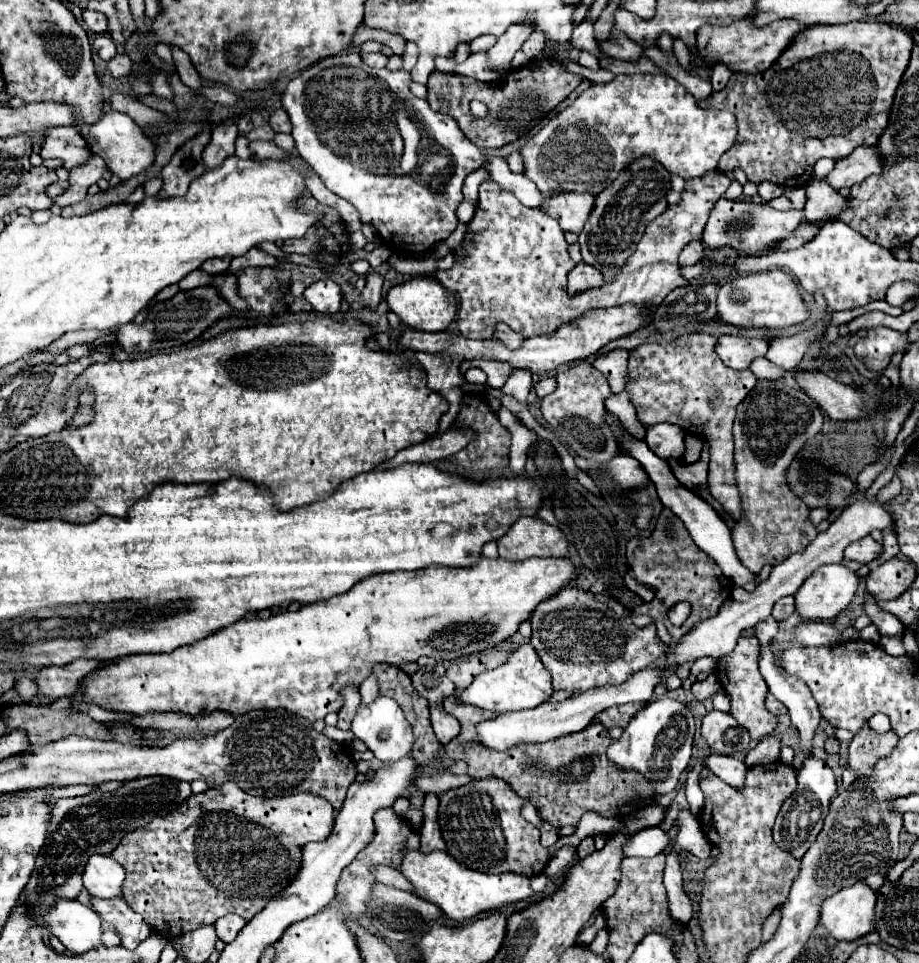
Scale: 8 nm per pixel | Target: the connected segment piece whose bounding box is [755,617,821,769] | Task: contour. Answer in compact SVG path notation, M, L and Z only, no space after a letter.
M767 617L767 619L763 619L763 621L759 621L759 623L755 625L755 637L759 639L759 671L761 671L767 687L769 687L769 691L789 709L789 717L791 717L793 725L797 725L799 731L803 731L803 747L805 747L807 751L805 751L805 753L799 753L799 755L795 757L795 763L793 763L793 767L799 769L801 763L803 763L803 759L811 755L811 739L813 739L813 733L815 733L813 727L817 727L821 715L819 715L817 703L815 703L815 699L813 699L809 687L807 687L799 677L789 675L789 673L779 665L777 655L771 651L771 641L775 639L775 635L777 635L777 621L775 621L773 617Z

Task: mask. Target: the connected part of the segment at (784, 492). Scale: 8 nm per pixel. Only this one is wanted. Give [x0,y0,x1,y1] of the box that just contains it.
[731,379,823,575]

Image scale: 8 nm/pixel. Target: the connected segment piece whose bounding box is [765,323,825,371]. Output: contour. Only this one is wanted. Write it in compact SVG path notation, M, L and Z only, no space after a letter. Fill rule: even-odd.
M815 323L813 329L799 333L799 335L793 335L793 337L773 339L769 343L769 351L767 351L765 359L771 361L773 365L781 367L783 371L797 369L797 365L801 365L801 359L805 357L805 353L817 341L817 335L821 329L825 329L825 323Z

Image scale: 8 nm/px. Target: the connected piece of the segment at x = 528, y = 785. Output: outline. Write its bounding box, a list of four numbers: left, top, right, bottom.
[441,695,655,828]

